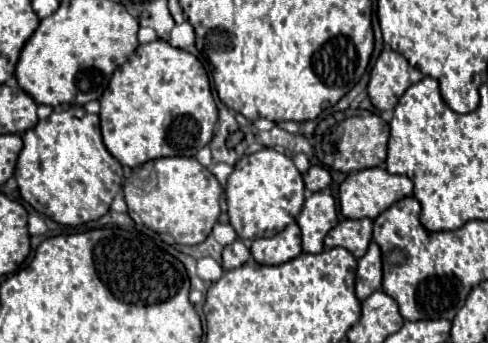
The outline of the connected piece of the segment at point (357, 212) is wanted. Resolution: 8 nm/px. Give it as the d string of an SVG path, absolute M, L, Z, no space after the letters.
M372 167L372 169L362 169L354 175L348 175L344 183L340 185L340 211L348 219L360 219L360 217L370 217L376 219L384 209L388 209L392 203L410 197L412 195L412 181L404 175L390 175L382 167Z

